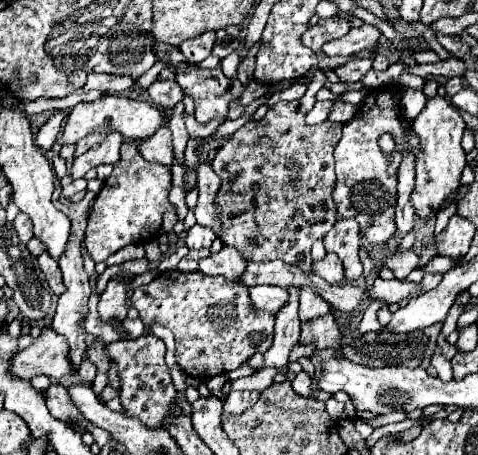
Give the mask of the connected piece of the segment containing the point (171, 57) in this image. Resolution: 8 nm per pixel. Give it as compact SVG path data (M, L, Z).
M153 42L151 44L151 50L155 52L155 58L165 62L167 68L171 68L175 72L175 80L177 84L193 98L195 102L195 118L197 122L203 122L207 124L209 120L213 118L221 118L225 120L227 118L227 106L233 98L237 98L245 86L239 82L239 80L231 80L227 78L221 68L215 68L215 70L205 70L205 68L197 68L197 66L189 66L187 64L187 58L179 52L177 46L171 46L171 44L163 44L163 42Z

